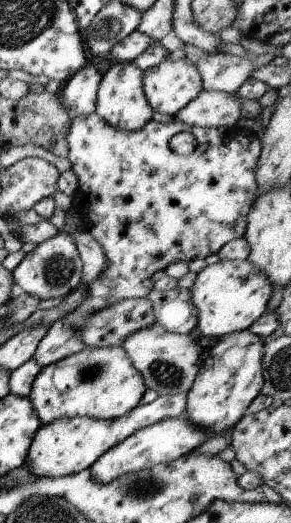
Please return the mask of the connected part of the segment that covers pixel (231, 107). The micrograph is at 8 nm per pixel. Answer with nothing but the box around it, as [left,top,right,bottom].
[173,89,240,128]

